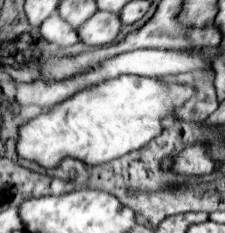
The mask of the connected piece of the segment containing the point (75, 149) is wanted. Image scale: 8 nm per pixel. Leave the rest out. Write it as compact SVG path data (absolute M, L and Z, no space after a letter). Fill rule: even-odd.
M118 76L104 80L96 86L88 86L78 90L74 96L66 98L64 102L56 104L50 112L44 112L26 124L20 126L20 136L16 142L16 152L20 158L40 164L42 168L56 168L64 158L76 158L88 166L98 166L104 162L110 162L114 158L120 158L132 150L142 148L152 138L156 138L164 124L168 124L172 112L176 106L186 102L194 96L194 90L190 86L180 84L164 84L156 78L144 78L144 76Z

